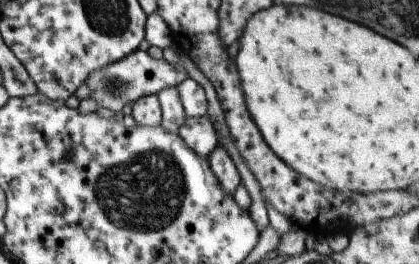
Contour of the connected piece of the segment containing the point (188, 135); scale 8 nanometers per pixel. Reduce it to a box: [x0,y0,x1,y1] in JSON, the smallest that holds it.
[178,117,219,158]

